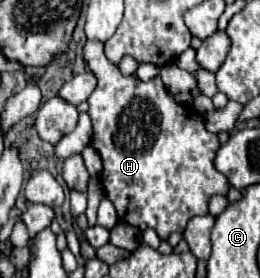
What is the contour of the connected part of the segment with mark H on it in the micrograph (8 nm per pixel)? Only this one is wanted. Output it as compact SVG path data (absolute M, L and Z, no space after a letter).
M87 42L83 48L83 60L87 68L97 76L97 88L89 96L89 116L93 120L91 146L99 152L103 160L101 184L105 196L113 202L121 222L127 222L141 232L153 228L161 240L167 240L171 232L183 232L189 218L197 214L207 214L207 202L211 196L225 196L229 190L227 178L215 170L213 158L219 148L217 134L205 130L203 116L187 106L181 106L167 94L159 76L149 82L141 82L135 76L125 78L115 64L111 64L103 54L101 42Z

